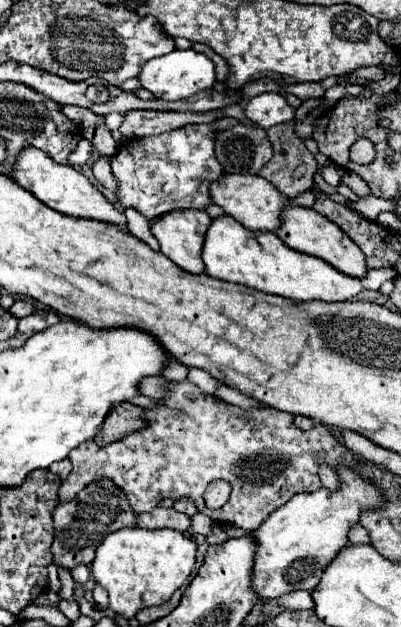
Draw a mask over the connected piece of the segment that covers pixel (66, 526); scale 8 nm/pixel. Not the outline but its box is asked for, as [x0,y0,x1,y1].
[52,480,136,570]

